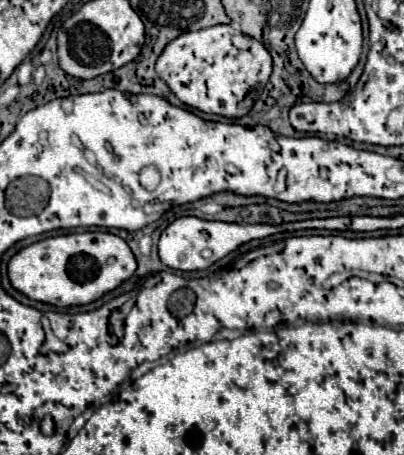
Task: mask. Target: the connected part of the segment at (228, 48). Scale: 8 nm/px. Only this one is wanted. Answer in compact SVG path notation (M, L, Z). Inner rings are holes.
M220 24L198 30L198 32L180 34L167 44L164 52L160 54L160 58L156 62L156 72L168 84L168 88L176 94L178 100L188 104L188 100L192 98L192 92L196 92L196 98L194 98L196 110L206 108L204 112L238 118L238 116L248 114L248 110L252 108L252 104L256 100L256 96L248 96L248 92L256 84L268 82L268 78L272 74L272 56L264 48L264 44L260 44L254 38L252 38L252 44L248 50L234 48L234 28L229 24ZM180 78L182 78L182 84L180 84ZM188 82L192 82L192 84L188 86ZM212 88L218 92L218 112L216 112L216 100L212 100L216 92L212 92ZM204 96L210 96L212 106L208 106L208 98L204 102Z

